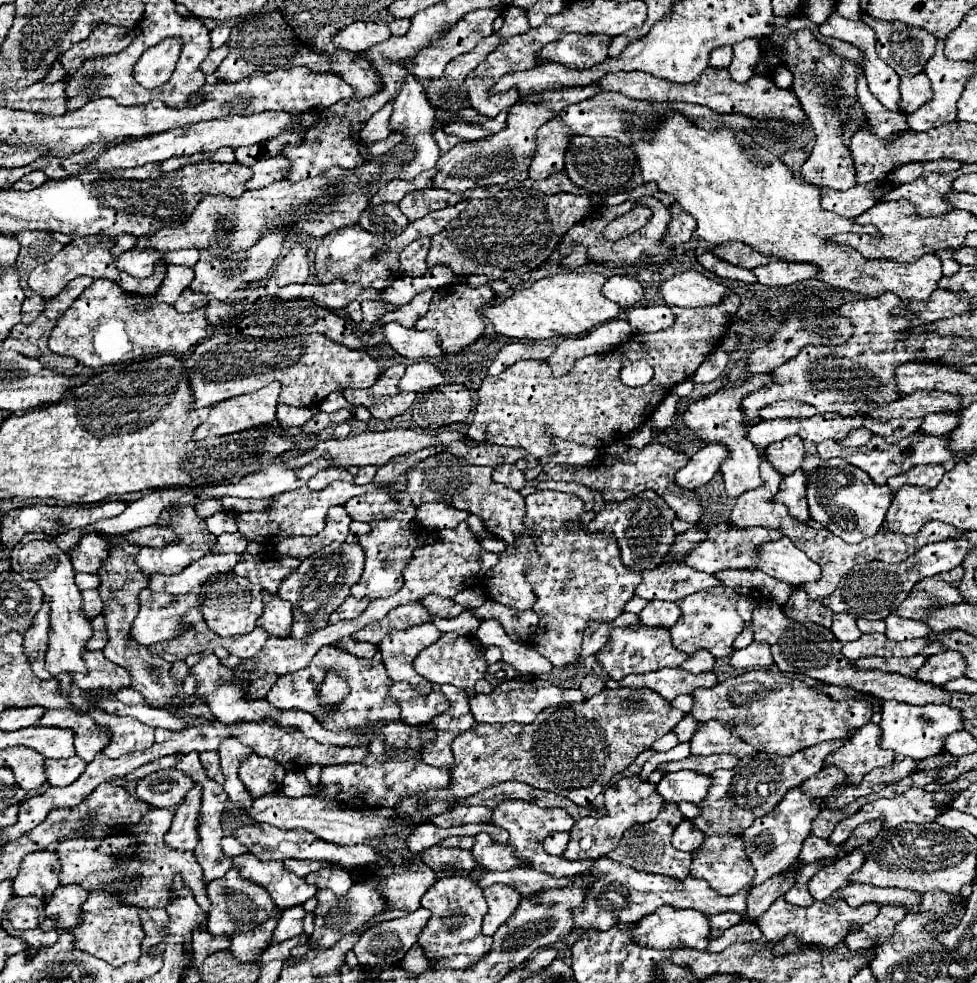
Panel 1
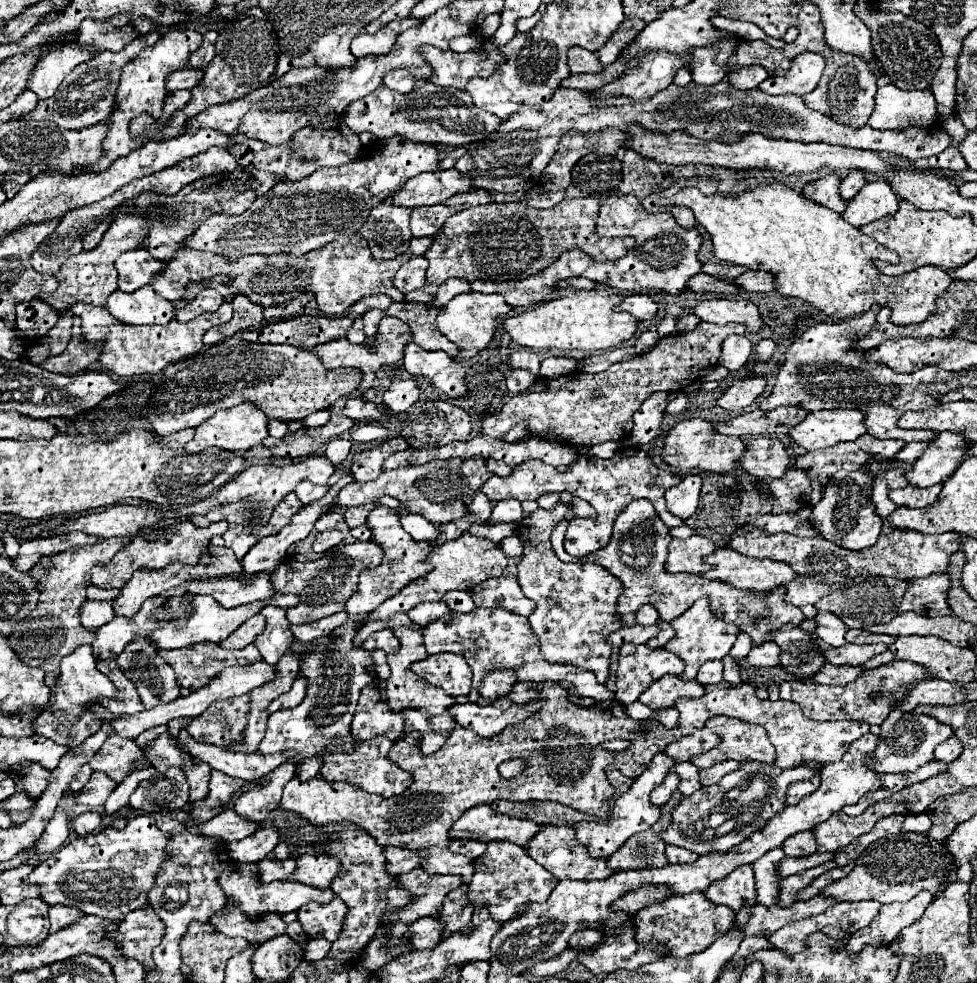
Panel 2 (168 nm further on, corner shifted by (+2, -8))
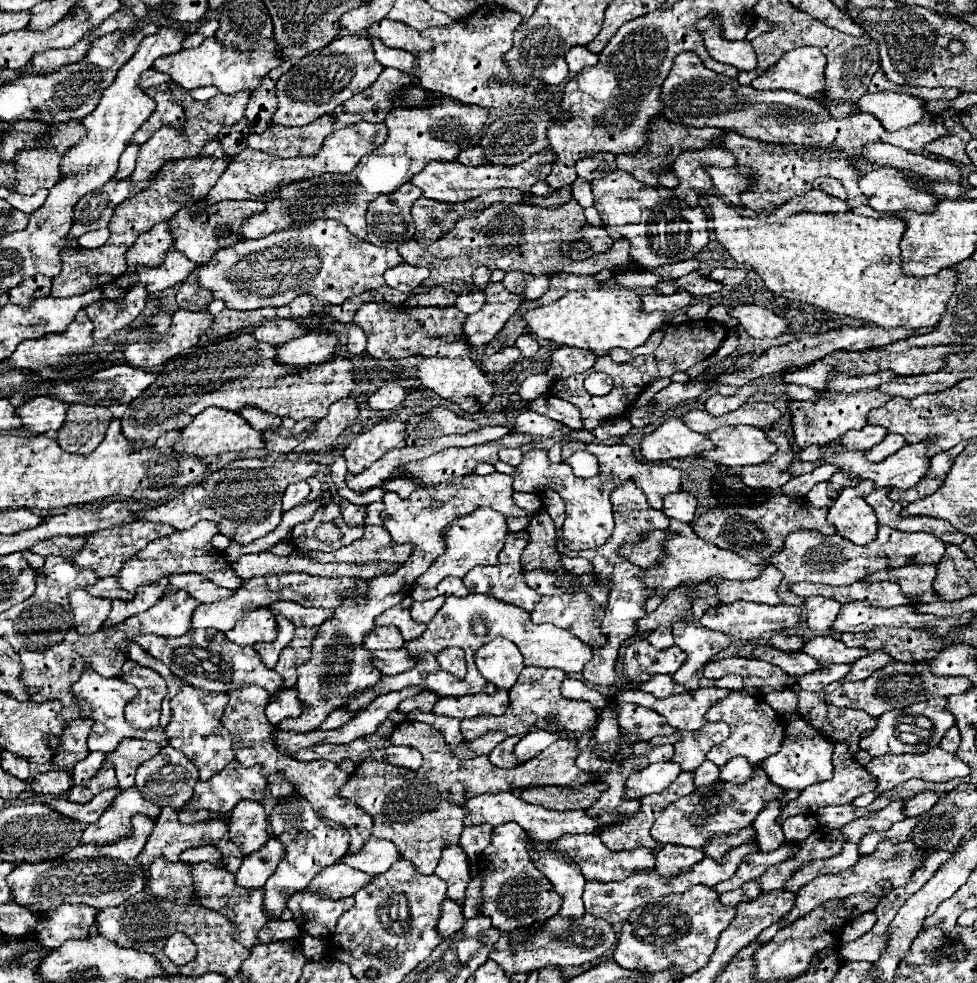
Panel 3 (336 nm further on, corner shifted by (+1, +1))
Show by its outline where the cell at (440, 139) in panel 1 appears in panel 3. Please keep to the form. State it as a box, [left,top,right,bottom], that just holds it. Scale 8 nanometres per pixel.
[457,146,485,166]

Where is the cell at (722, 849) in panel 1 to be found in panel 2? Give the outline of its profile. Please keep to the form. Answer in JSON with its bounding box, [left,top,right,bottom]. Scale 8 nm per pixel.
[706,865,756,911]

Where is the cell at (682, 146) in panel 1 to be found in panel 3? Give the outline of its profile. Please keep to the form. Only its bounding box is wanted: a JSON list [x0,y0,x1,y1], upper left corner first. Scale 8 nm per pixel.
[701,194,957,328]

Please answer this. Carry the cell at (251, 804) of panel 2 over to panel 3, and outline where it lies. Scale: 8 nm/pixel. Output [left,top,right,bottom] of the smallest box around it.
[229,800,267,854]

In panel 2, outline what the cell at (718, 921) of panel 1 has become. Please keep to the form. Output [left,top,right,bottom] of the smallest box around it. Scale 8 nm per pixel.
[634,892,736,957]

